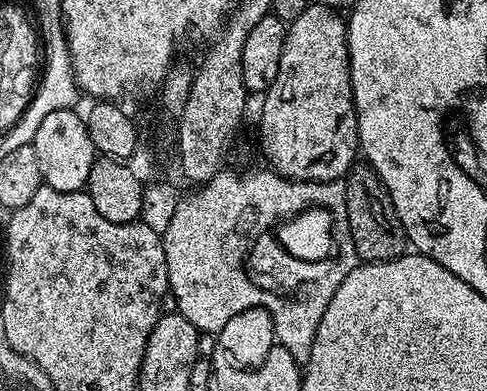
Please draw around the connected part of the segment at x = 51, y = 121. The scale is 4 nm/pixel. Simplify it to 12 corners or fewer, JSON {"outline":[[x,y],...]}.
{"outline":[[47,114],[32,145],[42,181],[60,192],[88,185],[99,153],[86,117]]}

